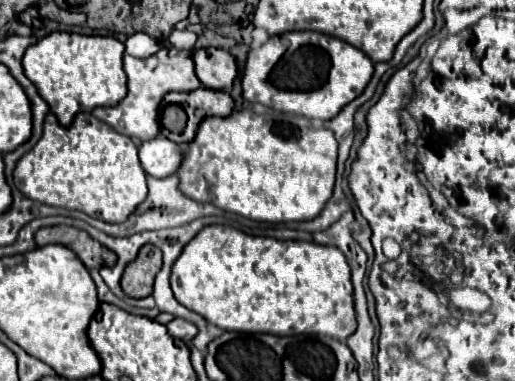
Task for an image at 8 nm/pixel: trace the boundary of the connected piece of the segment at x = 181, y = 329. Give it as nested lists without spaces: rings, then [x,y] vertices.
[[[172,319],[168,325],[166,325],[168,333],[176,339],[182,339],[182,341],[190,341],[194,335],[196,335],[196,327],[186,321],[186,319]]]

